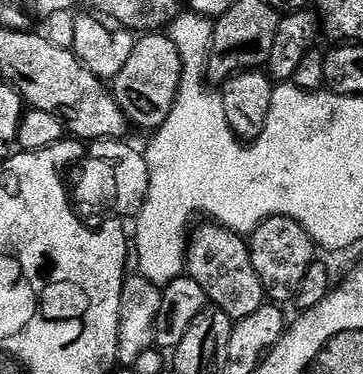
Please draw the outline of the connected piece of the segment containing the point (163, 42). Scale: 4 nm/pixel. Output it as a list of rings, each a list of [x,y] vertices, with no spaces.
[[[151,32],[136,41],[134,52],[125,68],[113,80],[113,93],[128,119],[149,130],[162,126],[175,103],[183,74],[180,54],[168,35]]]

